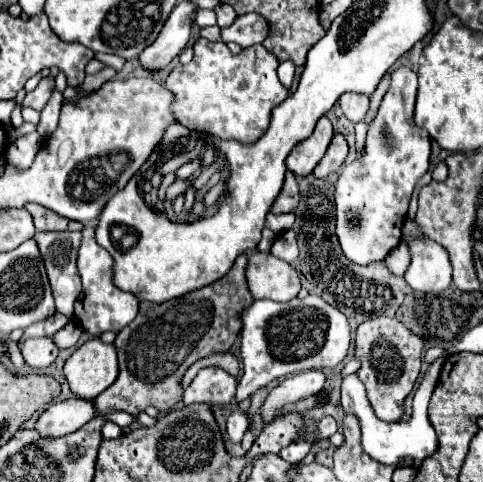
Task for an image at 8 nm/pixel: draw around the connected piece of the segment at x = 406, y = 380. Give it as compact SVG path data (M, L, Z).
M372 318L358 326L354 358L360 360L356 376L364 382L368 400L380 420L396 422L404 410L404 398L412 392L414 382L420 374L424 340L412 334L396 318Z

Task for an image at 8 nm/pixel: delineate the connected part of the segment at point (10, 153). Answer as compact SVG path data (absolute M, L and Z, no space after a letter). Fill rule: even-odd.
M37 131L18 138L14 144L10 144L6 149L6 162L10 166L14 166L16 170L26 170L32 164L43 141Z

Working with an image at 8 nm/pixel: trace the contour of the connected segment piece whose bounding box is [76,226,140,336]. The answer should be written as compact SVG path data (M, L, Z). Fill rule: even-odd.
M84 226L76 264L78 264L80 278L82 278L82 296L80 296L80 306L76 310L76 318L80 326L92 336L100 336L106 330L120 332L124 326L128 326L136 318L140 300L132 296L130 292L124 292L114 286L114 260L96 242L96 226Z

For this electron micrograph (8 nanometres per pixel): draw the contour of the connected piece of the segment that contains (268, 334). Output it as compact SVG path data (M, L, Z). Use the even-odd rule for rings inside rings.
M316 294L308 298L292 298L290 302L254 300L242 314L242 362L244 378L236 390L236 402L242 402L258 388L282 376L298 374L310 368L324 368L324 364L340 364L350 346L350 328L346 316L332 308Z

